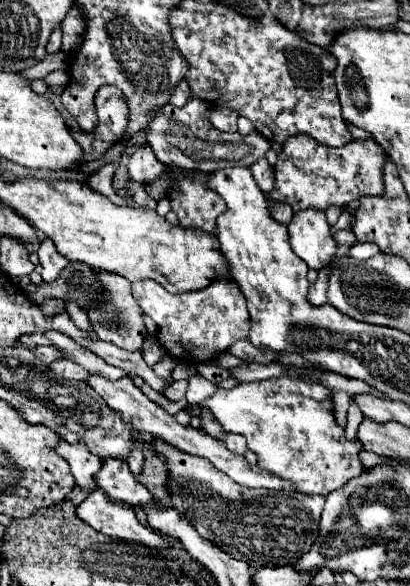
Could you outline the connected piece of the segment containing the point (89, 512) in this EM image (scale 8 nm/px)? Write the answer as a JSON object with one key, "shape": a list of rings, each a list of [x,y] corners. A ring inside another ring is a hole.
{"shape":[[[102,489],[90,493],[76,507],[76,515],[86,525],[90,525],[92,529],[104,535],[124,539],[124,541],[136,541],[158,551],[166,551],[168,547],[158,531],[152,531],[152,527],[144,527],[138,523],[132,507],[112,501]]]}

